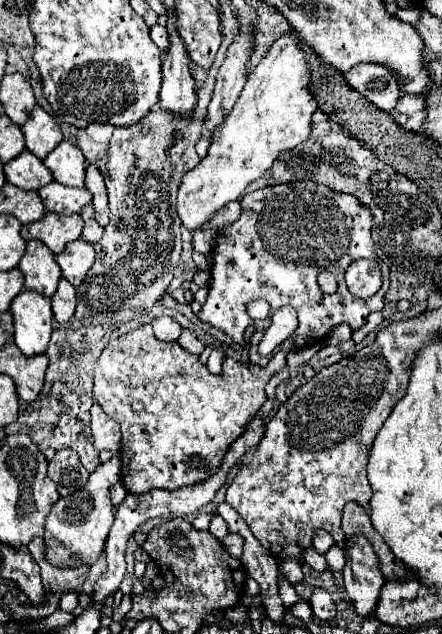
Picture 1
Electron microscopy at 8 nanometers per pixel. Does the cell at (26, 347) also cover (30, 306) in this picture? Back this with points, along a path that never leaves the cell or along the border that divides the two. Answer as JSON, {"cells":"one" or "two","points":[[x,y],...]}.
{"cells":"one","points":[[32,325]]}

